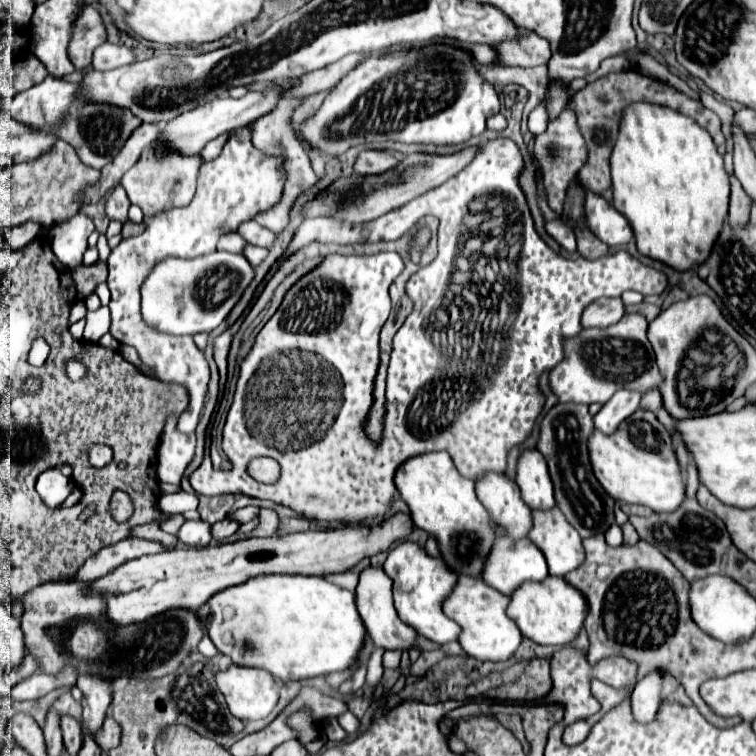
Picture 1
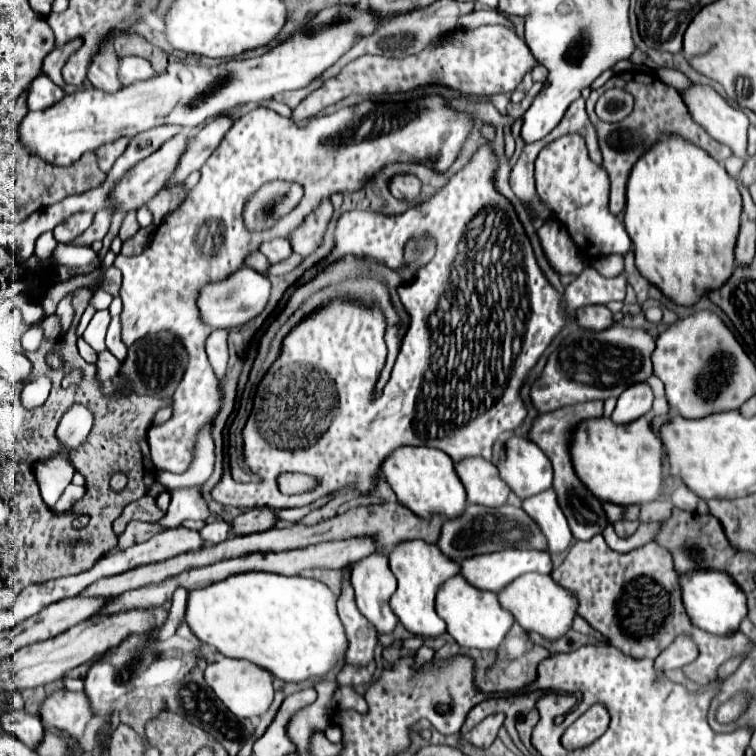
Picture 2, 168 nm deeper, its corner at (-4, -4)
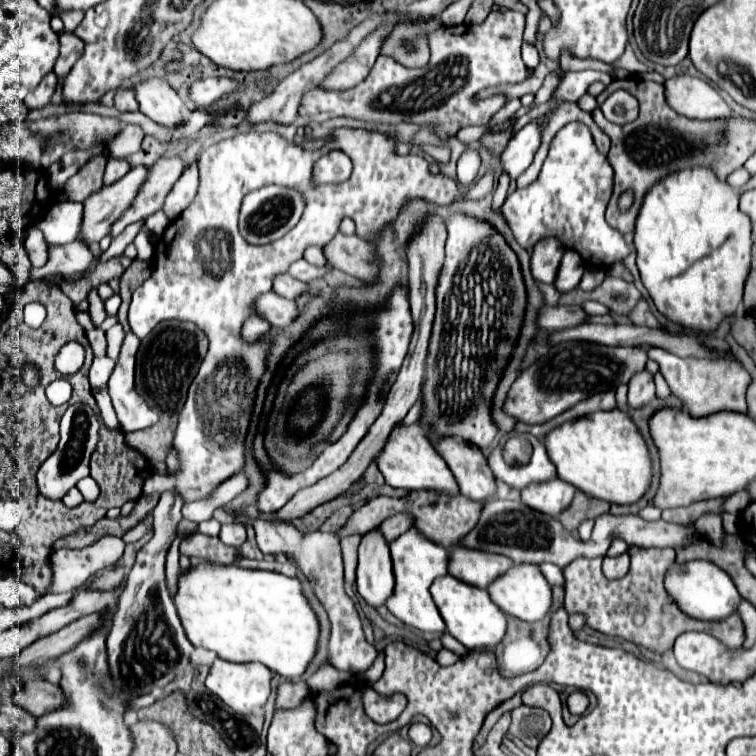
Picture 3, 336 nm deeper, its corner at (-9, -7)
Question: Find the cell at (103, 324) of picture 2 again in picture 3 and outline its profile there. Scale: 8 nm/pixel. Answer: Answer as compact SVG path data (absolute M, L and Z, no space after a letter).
M96 290L90 292L88 302L90 302L90 318L92 318L92 322L94 322L94 326L100 326L108 318L108 314L106 314L106 308L104 308L100 296L96 294Z

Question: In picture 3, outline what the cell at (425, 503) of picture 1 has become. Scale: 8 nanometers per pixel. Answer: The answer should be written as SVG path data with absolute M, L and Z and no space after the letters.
M420 424L412 426L396 426L386 440L382 452L376 458L376 464L380 472L384 474L386 484L392 488L404 488L404 490L432 490L436 494L446 494L446 496L456 496L458 494L458 484L446 466L444 458L438 454L434 444L428 440L424 428Z

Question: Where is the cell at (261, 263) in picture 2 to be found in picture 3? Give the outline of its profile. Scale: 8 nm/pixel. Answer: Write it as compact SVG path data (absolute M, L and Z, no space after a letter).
M282 274L282 276L274 278L274 288L272 290L282 298L294 300L298 294L302 294L306 290L306 284L294 280L290 274Z

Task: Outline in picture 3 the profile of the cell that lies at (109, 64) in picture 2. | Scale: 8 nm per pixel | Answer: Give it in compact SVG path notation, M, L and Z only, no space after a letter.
M118 88L116 96L114 96L114 106L118 110L136 110L138 102L134 98L134 90L132 88Z

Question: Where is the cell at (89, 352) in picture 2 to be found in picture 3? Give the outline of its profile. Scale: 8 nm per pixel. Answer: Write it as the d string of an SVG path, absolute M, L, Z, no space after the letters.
M108 356L94 358L92 368L90 368L90 384L92 384L92 388L106 386L112 370L114 370L114 360L110 360Z

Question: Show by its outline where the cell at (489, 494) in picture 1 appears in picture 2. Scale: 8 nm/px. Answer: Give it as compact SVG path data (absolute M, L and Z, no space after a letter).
M467 457L455 465L455 471L465 487L469 503L485 507L501 507L507 503L509 487L501 481L497 467L491 461Z

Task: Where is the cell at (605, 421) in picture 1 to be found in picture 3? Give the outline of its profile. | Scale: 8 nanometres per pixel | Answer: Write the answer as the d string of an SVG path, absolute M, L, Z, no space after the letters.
M642 370L638 376L632 376L628 384L628 406L630 408L642 408L650 404L656 398L654 394L654 378L650 372Z

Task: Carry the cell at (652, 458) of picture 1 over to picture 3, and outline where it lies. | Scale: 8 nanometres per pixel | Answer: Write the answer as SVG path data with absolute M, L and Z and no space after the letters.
M624 410L594 412L574 422L564 422L544 438L550 460L558 470L558 478L570 482L590 498L634 504L638 502L652 484L652 456L644 436Z

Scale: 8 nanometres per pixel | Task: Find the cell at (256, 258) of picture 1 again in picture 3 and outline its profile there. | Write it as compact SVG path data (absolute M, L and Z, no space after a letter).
M308 248L306 250L306 254L304 254L304 258L312 264L312 266L324 266L326 264L326 260L324 260L324 256L322 256L322 248Z

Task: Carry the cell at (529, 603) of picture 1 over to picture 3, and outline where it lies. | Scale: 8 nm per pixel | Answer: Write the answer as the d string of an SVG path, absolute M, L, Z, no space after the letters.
M516 564L510 572L500 576L488 586L488 594L492 596L492 602L508 616L526 620L526 622L538 622L542 620L550 608L552 608L552 586L542 576L540 568L536 564Z

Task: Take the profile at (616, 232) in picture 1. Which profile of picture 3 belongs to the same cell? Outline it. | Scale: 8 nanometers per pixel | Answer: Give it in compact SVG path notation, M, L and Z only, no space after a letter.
M570 122L552 140L538 180L512 192L506 198L502 212L524 248L532 248L544 236L556 236L566 248L578 252L588 266L612 266L630 254L624 236L604 218L612 196L612 184L614 172L606 156L596 150L590 130L584 124Z

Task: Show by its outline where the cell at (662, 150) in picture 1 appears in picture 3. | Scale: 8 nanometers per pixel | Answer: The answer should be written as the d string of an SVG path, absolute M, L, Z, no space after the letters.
M684 168L682 172L672 172L646 192L636 218L634 246L642 282L656 308L668 320L684 328L710 332L718 328L724 316L732 316L738 310L752 260L750 218L740 210L740 192L726 180L718 180L710 168Z

